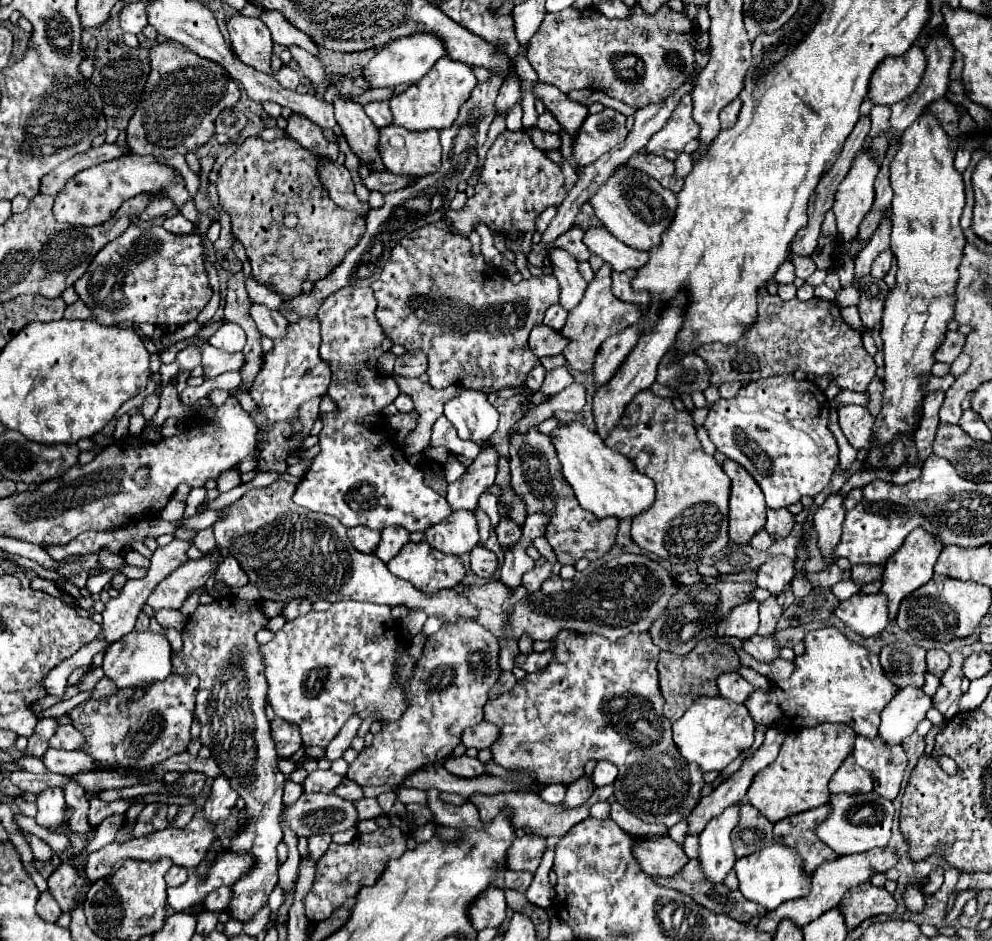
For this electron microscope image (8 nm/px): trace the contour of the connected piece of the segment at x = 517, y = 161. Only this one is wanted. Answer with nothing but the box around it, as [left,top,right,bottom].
[444,130,568,236]

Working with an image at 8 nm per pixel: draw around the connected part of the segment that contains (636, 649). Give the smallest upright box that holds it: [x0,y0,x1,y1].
[484,634,704,828]

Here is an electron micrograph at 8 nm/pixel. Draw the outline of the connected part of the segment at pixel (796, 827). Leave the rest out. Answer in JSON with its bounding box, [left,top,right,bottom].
[774,804,838,874]

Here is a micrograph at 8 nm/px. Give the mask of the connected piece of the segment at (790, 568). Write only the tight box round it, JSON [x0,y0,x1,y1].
[756,556,794,596]

